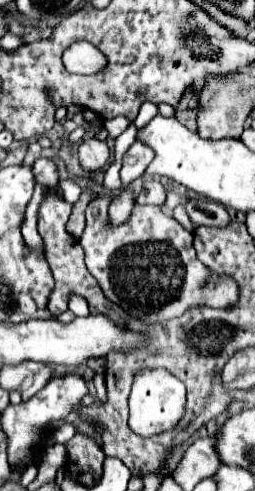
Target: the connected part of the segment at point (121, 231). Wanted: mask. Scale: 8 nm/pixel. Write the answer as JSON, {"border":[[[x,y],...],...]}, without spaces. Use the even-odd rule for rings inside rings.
{"border":[[[96,197],[88,203],[80,245],[86,253],[88,271],[96,277],[104,295],[120,305],[128,317],[156,325],[176,319],[194,307],[230,309],[238,303],[238,283],[228,275],[214,275],[198,261],[194,235],[172,215],[166,215],[156,205],[136,205],[124,225],[108,227],[106,211],[110,201],[112,197]]]}

